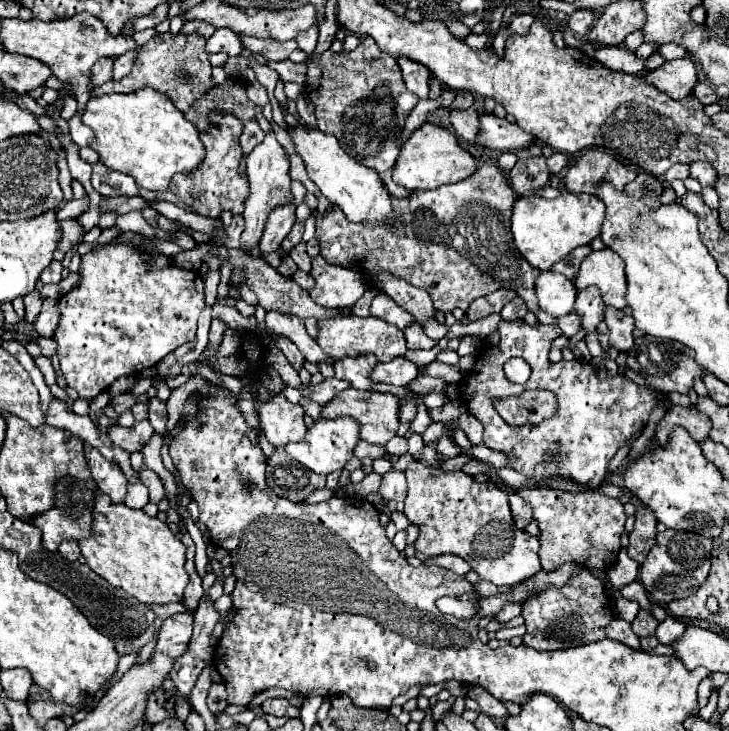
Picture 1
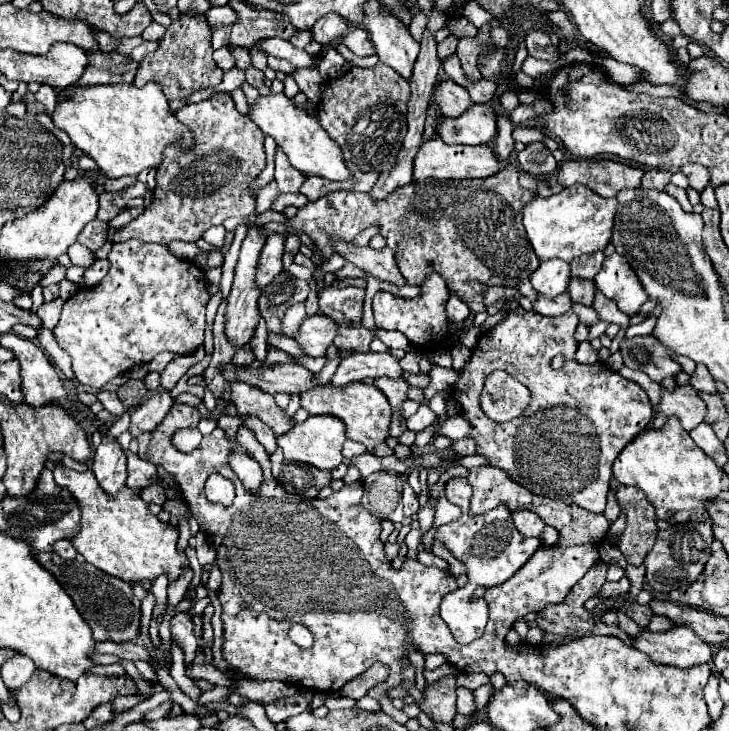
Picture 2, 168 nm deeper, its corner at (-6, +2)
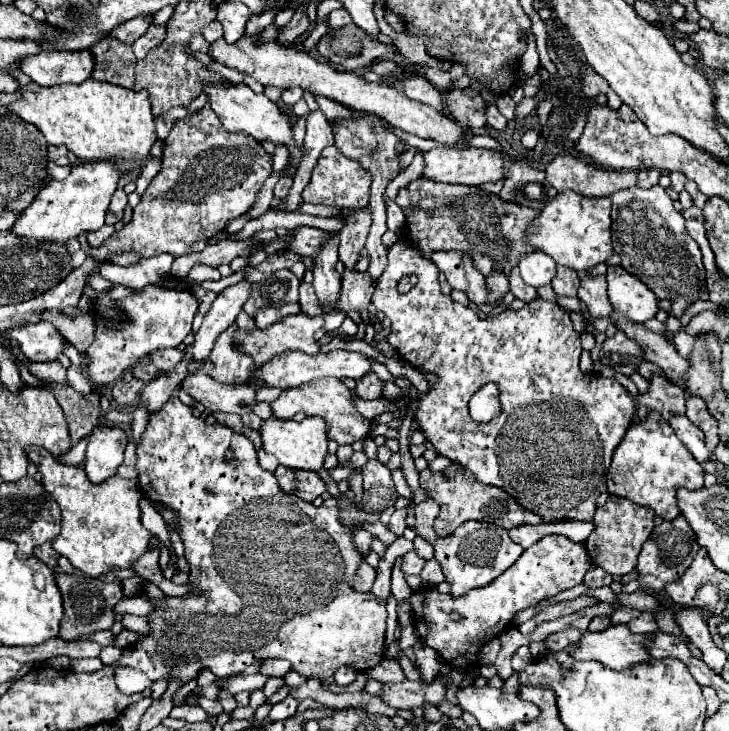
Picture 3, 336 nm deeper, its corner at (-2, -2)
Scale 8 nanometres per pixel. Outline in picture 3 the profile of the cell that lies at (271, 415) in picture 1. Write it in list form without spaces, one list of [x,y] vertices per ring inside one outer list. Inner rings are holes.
[[[192,374],[192,378],[186,378],[184,390],[204,404],[212,412],[226,412],[226,414],[250,414],[254,406],[258,404],[256,400],[256,390],[250,386],[230,386],[226,382],[218,382],[210,378],[208,374]]]

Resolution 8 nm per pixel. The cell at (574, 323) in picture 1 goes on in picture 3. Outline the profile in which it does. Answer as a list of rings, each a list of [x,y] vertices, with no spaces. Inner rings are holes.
[[[514,268],[514,270],[512,270],[512,274],[508,276],[508,280],[510,280],[512,294],[514,294],[518,300],[522,300],[522,302],[532,302],[532,300],[536,300],[536,298],[538,298],[536,288],[528,286],[528,284],[526,284],[526,282],[520,278],[518,268]]]

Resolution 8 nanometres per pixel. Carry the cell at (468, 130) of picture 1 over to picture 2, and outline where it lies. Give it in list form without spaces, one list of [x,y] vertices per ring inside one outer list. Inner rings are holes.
[[[440,80],[436,84],[432,98],[434,98],[434,104],[440,108],[440,112],[452,118],[466,112],[472,104],[468,92],[462,86],[458,86],[454,80]]]

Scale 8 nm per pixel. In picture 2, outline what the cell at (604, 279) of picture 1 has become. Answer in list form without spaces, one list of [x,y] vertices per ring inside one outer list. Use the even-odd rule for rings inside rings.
[[[616,252],[604,260],[604,266],[594,282],[596,288],[604,292],[604,296],[614,300],[618,308],[628,316],[638,314],[640,306],[648,300],[644,286],[640,286],[640,280],[636,278],[636,272],[628,264],[628,260]]]

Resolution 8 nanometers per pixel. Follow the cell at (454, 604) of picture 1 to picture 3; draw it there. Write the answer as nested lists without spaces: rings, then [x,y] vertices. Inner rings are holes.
[[[424,500],[424,502],[416,504],[414,512],[416,512],[416,528],[414,530],[418,536],[426,538],[434,546],[434,558],[442,564],[442,572],[446,576],[446,582],[452,586],[454,598],[464,596],[472,588],[490,584],[502,572],[506,572],[524,552],[522,546],[518,546],[510,540],[506,528],[488,524],[488,522],[470,520],[470,522],[464,522],[462,526],[458,526],[450,536],[444,536],[444,538],[438,536],[434,530],[434,522],[436,522],[436,516],[440,514],[440,504],[436,504],[434,500]]]

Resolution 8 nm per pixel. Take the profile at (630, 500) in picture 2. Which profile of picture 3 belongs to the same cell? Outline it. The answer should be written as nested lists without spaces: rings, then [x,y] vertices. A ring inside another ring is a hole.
[[[610,496],[604,506],[600,506],[594,514],[596,530],[586,540],[586,550],[594,564],[602,566],[612,576],[630,574],[636,568],[636,558],[642,550],[642,544],[650,538],[654,528],[654,512],[650,508],[632,504],[626,498]]]

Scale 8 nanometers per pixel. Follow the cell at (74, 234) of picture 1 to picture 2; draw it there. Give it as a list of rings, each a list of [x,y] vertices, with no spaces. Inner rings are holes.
[[[98,218],[92,220],[92,222],[88,222],[88,226],[78,236],[78,242],[84,244],[86,248],[90,248],[92,252],[96,252],[98,248],[102,248],[106,240],[108,240],[108,224],[102,222],[102,220],[98,220]]]

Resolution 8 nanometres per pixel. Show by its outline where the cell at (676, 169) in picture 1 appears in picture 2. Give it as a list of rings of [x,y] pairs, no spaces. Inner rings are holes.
[[[686,164],[680,170],[686,174],[686,178],[690,182],[690,188],[694,188],[698,194],[702,194],[702,190],[708,186],[708,180],[710,180],[708,170],[700,164]]]

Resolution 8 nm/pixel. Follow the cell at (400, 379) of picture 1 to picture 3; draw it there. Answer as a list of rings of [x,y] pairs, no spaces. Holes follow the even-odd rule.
[[[300,350],[288,352],[288,354],[280,354],[276,358],[272,358],[270,362],[260,366],[260,374],[264,374],[264,380],[268,382],[268,386],[278,386],[278,388],[298,388],[302,384],[310,384],[314,380],[320,378],[354,378],[360,380],[362,376],[366,376],[368,372],[372,372],[372,364],[376,360],[358,352],[348,352],[348,350],[334,350],[328,354],[304,354]]]

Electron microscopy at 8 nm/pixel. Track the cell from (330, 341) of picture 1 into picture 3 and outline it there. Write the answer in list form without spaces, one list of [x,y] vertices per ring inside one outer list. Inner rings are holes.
[[[304,312],[282,318],[280,322],[272,324],[266,330],[256,328],[254,332],[236,332],[236,344],[246,352],[252,354],[254,362],[262,366],[270,358],[284,354],[288,350],[302,350],[306,354],[316,354],[318,346],[314,340],[314,327],[320,329],[324,325],[324,317],[310,318]]]

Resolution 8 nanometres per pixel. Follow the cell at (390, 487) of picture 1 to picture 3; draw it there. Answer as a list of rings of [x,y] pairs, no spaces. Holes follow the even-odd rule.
[[[400,508],[400,510],[396,510],[396,512],[392,514],[392,518],[390,518],[390,530],[392,530],[396,536],[402,536],[404,528],[406,528],[406,508]]]

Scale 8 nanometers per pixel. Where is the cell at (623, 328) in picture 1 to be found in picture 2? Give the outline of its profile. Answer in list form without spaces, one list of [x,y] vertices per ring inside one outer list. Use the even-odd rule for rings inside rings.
[[[596,290],[596,298],[594,298],[594,302],[592,302],[592,308],[598,312],[600,320],[604,320],[604,322],[614,322],[614,324],[618,324],[618,326],[622,326],[622,328],[628,328],[630,316],[622,314],[622,312],[618,310],[616,302],[612,302],[610,298],[606,298],[600,290]]]

